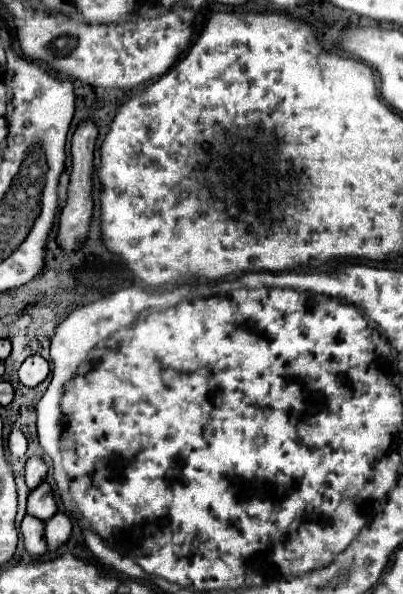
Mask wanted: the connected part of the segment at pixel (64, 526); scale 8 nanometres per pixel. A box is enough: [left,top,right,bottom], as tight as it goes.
[46,512,72,552]

